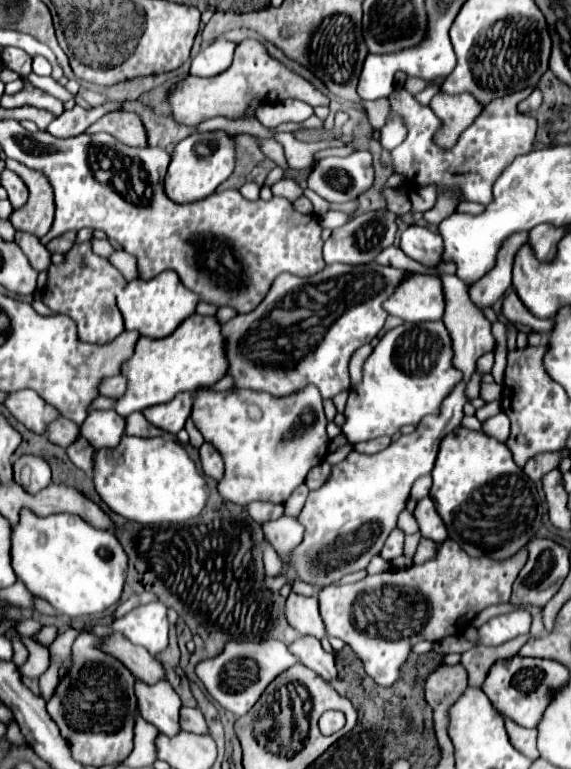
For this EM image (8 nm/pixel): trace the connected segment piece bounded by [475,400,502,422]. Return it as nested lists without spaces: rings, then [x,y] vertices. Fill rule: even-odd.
[[[495,400],[478,409],[475,413],[475,416],[480,422],[484,422],[488,418],[497,415],[501,411],[501,400]]]

